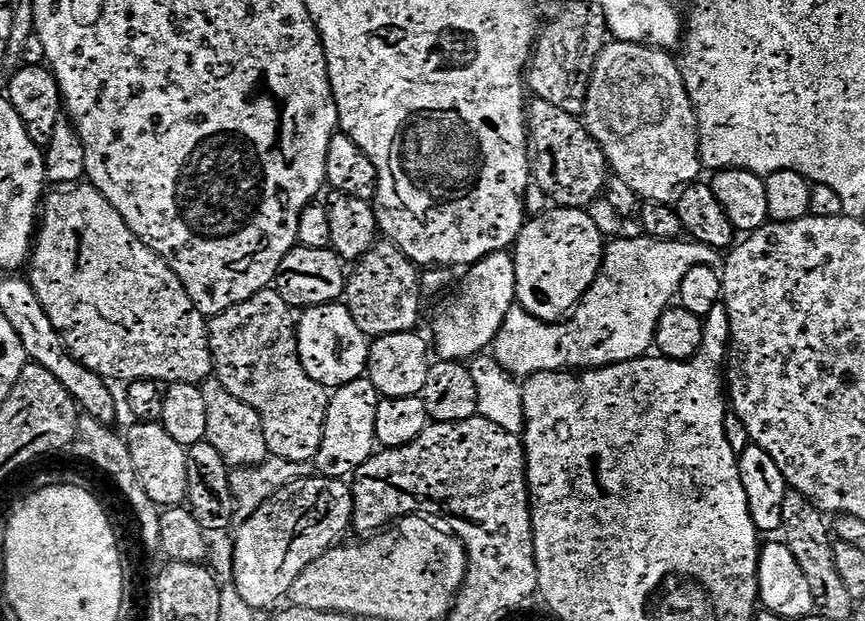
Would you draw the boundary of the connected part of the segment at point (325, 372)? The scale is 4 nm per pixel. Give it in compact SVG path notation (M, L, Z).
M331 302L301 311L296 324L298 355L310 378L328 390L365 377L371 352L370 338L357 324L347 303Z

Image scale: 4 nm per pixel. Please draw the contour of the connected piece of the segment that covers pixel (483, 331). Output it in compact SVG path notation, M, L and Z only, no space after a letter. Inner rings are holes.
M507 251L492 252L485 260L467 269L468 277L460 284L456 297L444 304L436 312L436 325L432 332L436 335L436 348L448 362L468 362L471 356L479 354L483 348L490 349L518 300L518 264L508 257Z

